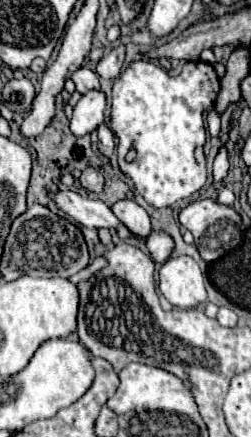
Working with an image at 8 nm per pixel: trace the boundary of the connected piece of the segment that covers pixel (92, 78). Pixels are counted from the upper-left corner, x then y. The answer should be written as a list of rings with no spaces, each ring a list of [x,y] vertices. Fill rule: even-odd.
[[[79,67],[75,73],[73,73],[73,83],[75,83],[75,87],[77,87],[77,91],[83,95],[83,93],[87,93],[87,91],[91,91],[91,89],[99,89],[101,85],[99,85],[99,75],[95,73],[95,71],[91,71],[91,69],[87,69],[87,67]]]

